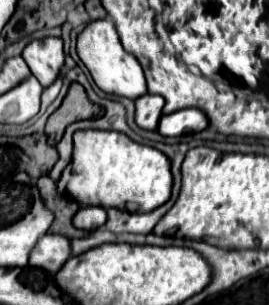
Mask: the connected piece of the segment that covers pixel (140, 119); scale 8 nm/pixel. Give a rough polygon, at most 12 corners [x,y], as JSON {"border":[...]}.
{"border":[[144,94],[136,100],[136,124],[156,130],[164,98]]}

